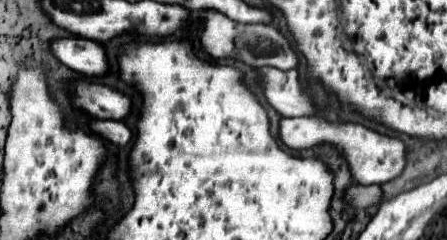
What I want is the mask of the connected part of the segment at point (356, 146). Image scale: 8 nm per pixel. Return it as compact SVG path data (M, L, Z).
M282 118L280 120L280 138L286 146L294 150L314 148L318 144L334 144L340 152L344 152L352 176L358 184L386 184L402 174L406 166L406 144L400 138L378 134L362 124L354 122L328 122L324 118Z

